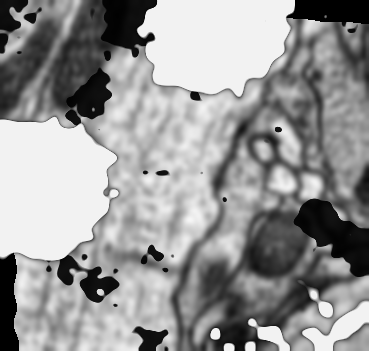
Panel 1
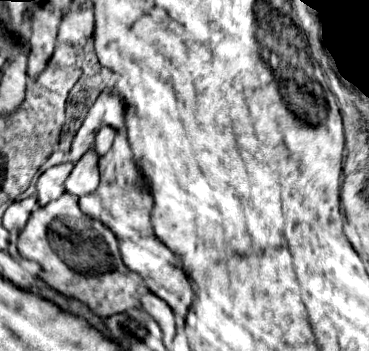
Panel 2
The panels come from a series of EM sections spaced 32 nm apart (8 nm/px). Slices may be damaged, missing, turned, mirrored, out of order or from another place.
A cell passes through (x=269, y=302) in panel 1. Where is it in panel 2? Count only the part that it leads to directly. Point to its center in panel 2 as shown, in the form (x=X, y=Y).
(x=75, y=254)

